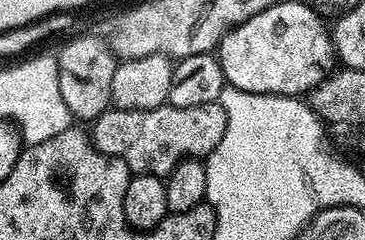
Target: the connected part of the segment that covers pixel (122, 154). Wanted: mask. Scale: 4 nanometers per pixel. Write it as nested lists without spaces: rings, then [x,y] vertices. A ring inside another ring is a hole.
[[[217,101],[209,105],[194,106],[193,109],[181,109],[168,103],[151,110],[121,110],[113,107],[94,120],[92,127],[95,128],[90,128],[89,138],[103,155],[125,161],[128,168],[135,173],[167,175],[186,157],[199,159],[210,155],[224,136],[227,114]]]

